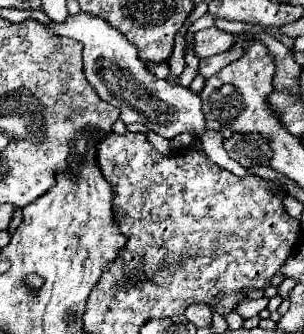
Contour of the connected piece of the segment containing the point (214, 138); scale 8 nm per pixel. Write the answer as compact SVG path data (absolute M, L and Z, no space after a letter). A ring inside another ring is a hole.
M205 130L205 132L199 136L199 142L201 142L205 154L207 154L213 162L217 162L221 168L225 168L225 170L229 170L229 172L233 172L233 174L237 174L237 176L247 176L247 174L249 174L247 168L243 168L239 162L235 162L235 160L229 158L229 154L225 152L225 148L223 148L223 144L221 144L221 142L223 142L223 134L221 134L221 132Z

